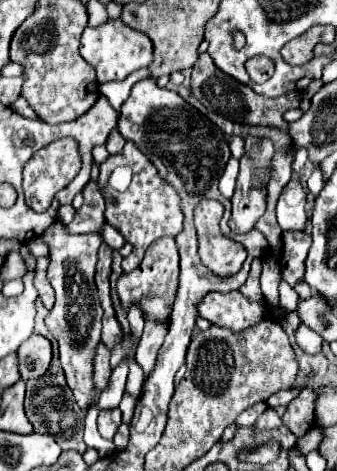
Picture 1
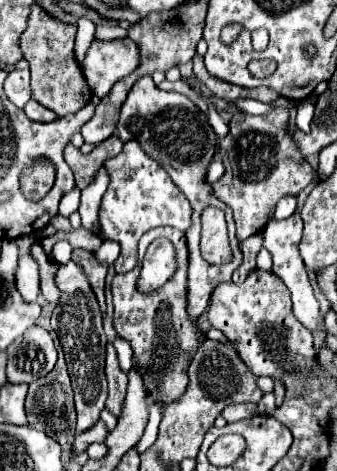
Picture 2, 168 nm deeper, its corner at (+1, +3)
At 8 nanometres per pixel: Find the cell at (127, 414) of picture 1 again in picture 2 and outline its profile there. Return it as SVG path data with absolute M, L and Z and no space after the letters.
M118 337L113 341L113 345L116 348L119 364L122 370L126 373L132 368L132 356L133 350L128 341Z

